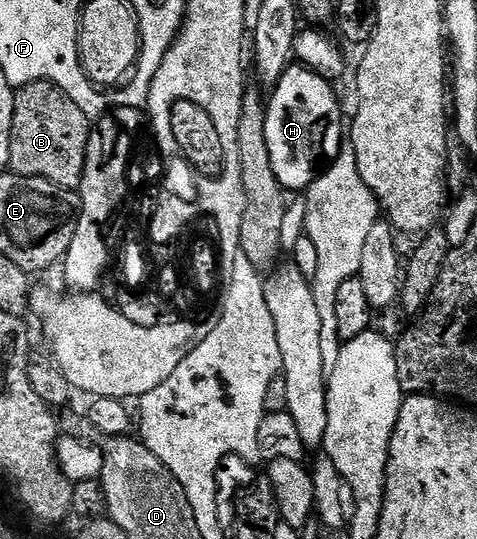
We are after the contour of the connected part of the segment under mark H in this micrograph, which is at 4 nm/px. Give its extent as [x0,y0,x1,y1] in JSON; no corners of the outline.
[265,65,343,192]

